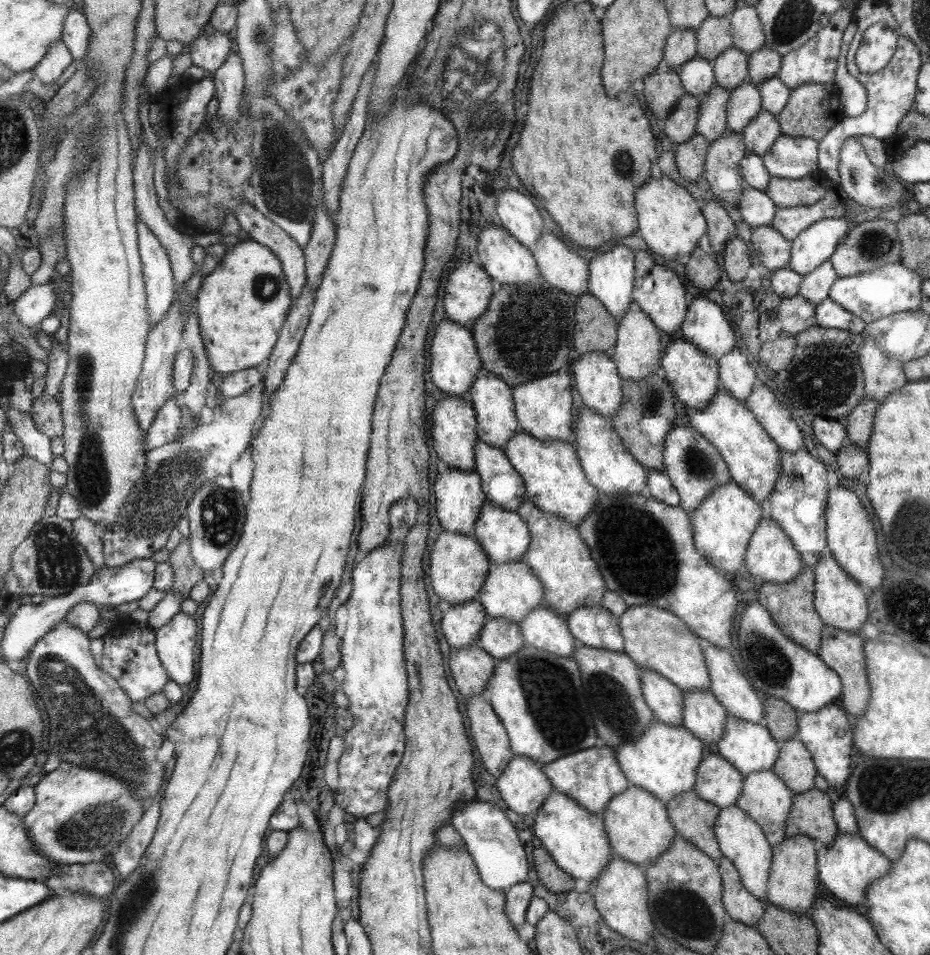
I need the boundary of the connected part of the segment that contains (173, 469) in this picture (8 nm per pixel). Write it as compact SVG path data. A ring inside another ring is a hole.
M262 376L260 382L252 388L249 388L240 396L223 400L213 411L213 420L209 424L197 422L184 430L183 436L177 437L171 443L161 445L160 447L147 449L147 468L143 473L142 480L135 484L133 491L126 498L119 521L101 535L104 544L104 558L106 566L117 568L123 566L125 562L139 560L139 558L150 558L153 552L163 548L168 540L170 533L176 528L179 518L186 514L186 508L189 505L191 496L205 482L217 477L227 477L230 473L231 465L238 460L241 452L250 446L253 435L256 432L256 426L264 414L266 400L268 400L263 391Z

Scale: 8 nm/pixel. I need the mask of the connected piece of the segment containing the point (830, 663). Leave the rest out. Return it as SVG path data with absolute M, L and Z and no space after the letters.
M823 625L821 636L822 644L819 645L817 655L841 679L842 696L839 704L843 705L843 710L846 710L847 714L851 714L852 718L855 719L861 713L865 713L867 705L870 704L870 682L867 679L864 640L856 634L829 625Z

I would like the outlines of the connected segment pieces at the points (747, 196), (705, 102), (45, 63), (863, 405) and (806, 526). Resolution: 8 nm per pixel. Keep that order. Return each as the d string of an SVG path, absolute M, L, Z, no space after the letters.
M745 186L742 190L741 200L738 201L737 205L743 222L751 228L773 224L777 207L764 191Z
M719 85L710 89L699 101L697 132L708 143L723 136L725 130L725 106L727 106L727 92Z
M63 40L53 42L47 50L46 57L36 66L35 75L44 84L53 86L63 76L67 66L73 64L73 60L75 61L73 52Z
M864 396L846 417L848 442L867 453L867 441L871 436L875 409L880 405L876 400Z
M807 449L794 453L780 450L782 456L782 474L774 489L768 494L767 504L771 511L769 518L777 522L790 537L794 548L807 567L818 564L819 554L825 550L825 522L828 504L827 482L825 482L825 466L809 456Z

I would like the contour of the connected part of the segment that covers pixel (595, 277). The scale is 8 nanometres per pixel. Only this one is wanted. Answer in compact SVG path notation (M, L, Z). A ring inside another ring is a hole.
M616 241L610 250L597 254L590 262L590 294L618 321L633 301L634 251Z

